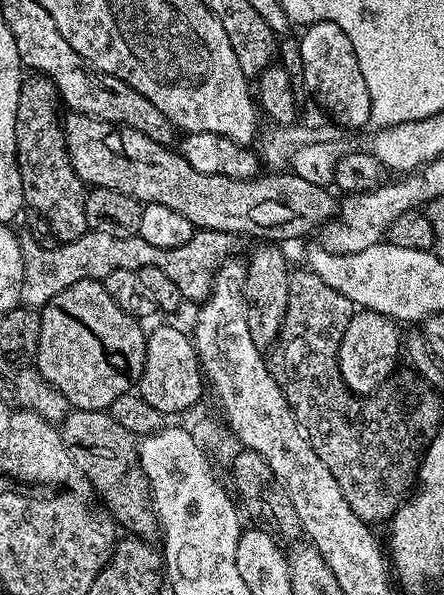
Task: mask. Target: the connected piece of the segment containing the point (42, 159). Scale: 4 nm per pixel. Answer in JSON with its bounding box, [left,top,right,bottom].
[16,74,90,241]

